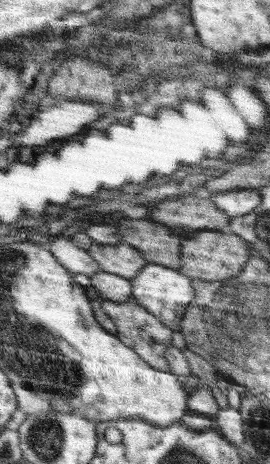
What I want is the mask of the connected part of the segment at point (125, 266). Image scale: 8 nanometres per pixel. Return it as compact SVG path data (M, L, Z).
M92 242L86 251L98 264L102 271L128 278L136 277L140 269L144 269L149 261L144 259L140 250L120 242L116 245Z

